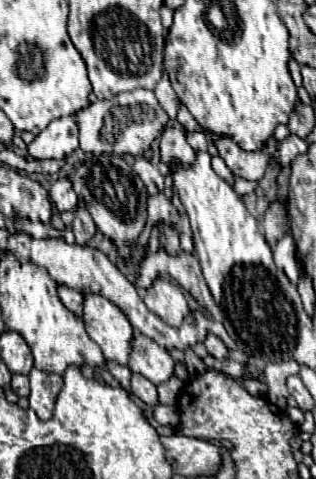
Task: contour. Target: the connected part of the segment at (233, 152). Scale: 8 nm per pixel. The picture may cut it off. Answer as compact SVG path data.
M219 137L215 139L215 147L219 151L219 157L225 159L229 169L243 179L261 179L265 169L267 169L267 157L271 151L275 151L276 141L274 138L268 139L266 146L259 151L246 152L239 149L229 137Z

